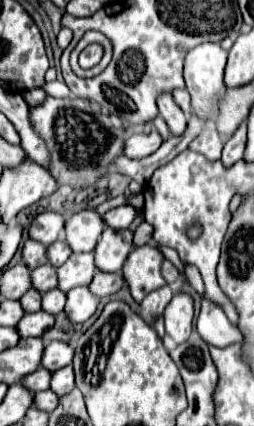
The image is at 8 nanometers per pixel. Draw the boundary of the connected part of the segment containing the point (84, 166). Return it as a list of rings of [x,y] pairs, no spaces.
[[[45,97],[43,103],[29,107],[29,119],[37,135],[45,141],[49,151],[49,167],[47,171],[57,179],[59,187],[69,189],[85,189],[95,185],[109,167],[113,167],[115,159],[123,155],[125,147],[125,125],[107,127],[103,119],[97,119],[97,113],[91,111],[91,103],[79,97]]]

